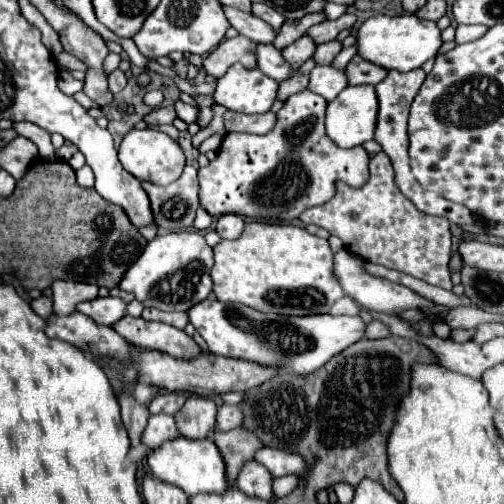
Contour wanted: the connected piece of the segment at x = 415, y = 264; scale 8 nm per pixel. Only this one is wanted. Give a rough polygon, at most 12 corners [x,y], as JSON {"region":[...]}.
{"region":[[385,152],[299,220],[359,258],[451,290],[449,220],[419,212]]}

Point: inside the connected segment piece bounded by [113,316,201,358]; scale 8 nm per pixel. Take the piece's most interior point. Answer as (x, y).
(155, 335)

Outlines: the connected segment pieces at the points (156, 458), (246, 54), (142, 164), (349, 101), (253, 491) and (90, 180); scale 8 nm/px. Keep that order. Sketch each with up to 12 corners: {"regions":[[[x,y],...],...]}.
{"regions":[[[177,438],[149,450],[159,480],[187,496],[225,492],[211,438]],[[245,36],[221,42],[203,70],[221,78],[233,64],[257,66],[255,42]],[[155,128],[129,130],[123,168],[167,186],[185,166],[181,146]],[[347,86],[327,104],[327,136],[339,148],[373,140],[377,94]],[[255,460],[243,464],[235,486],[273,500],[273,476]],[[87,164],[77,170],[77,182],[93,188],[95,176]]]}

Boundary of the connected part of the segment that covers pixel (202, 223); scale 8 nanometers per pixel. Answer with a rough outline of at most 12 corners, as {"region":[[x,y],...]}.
{"region":[[203,208],[197,210],[193,224],[197,230],[209,230],[213,218]]}

